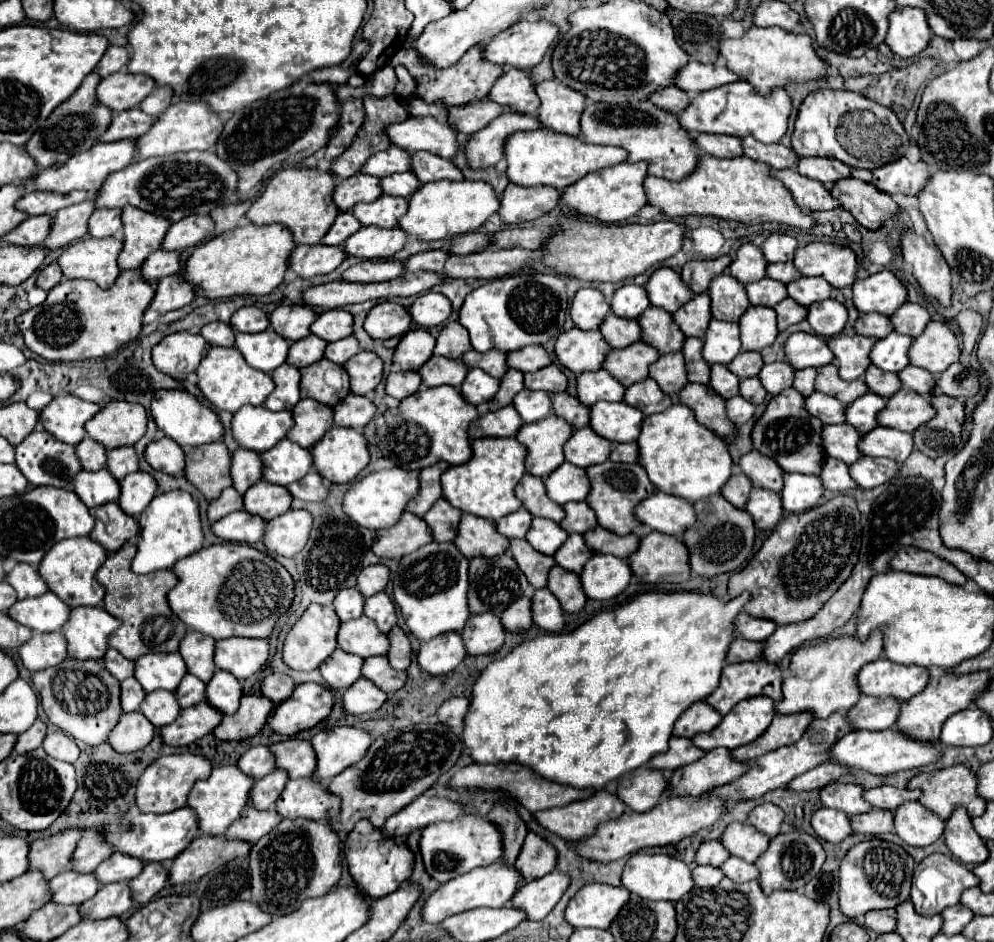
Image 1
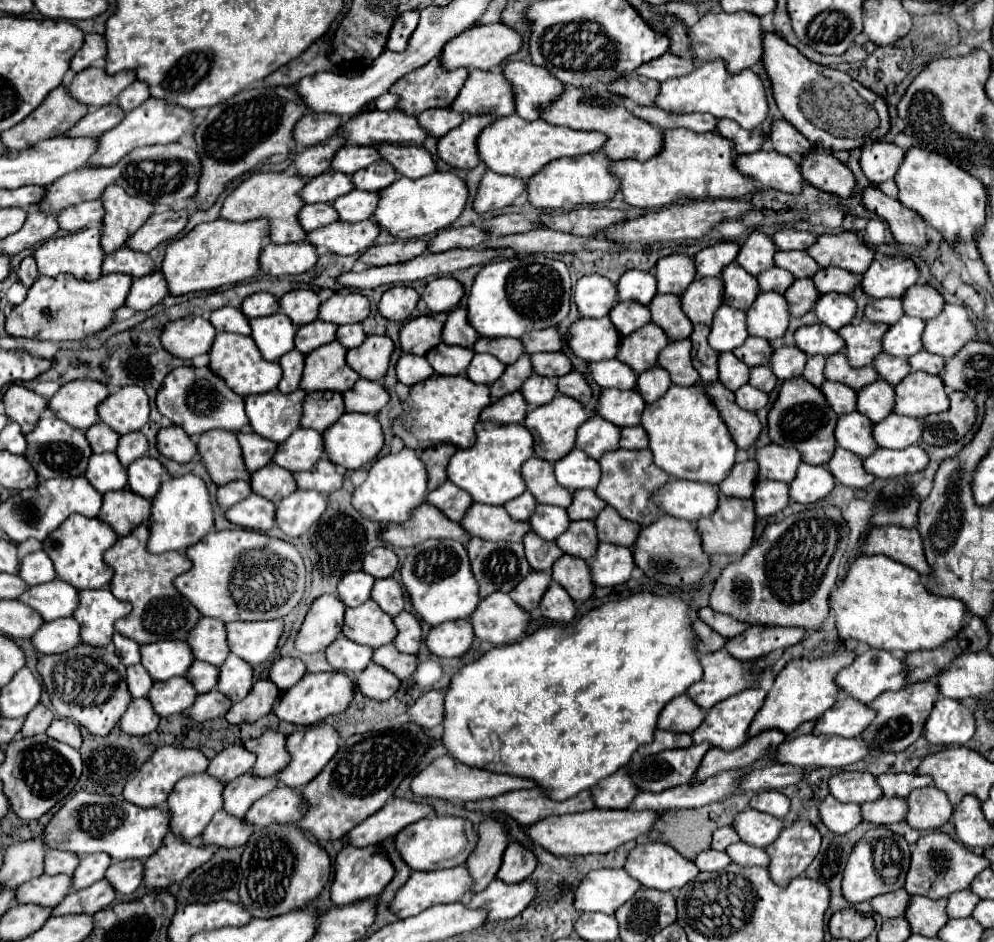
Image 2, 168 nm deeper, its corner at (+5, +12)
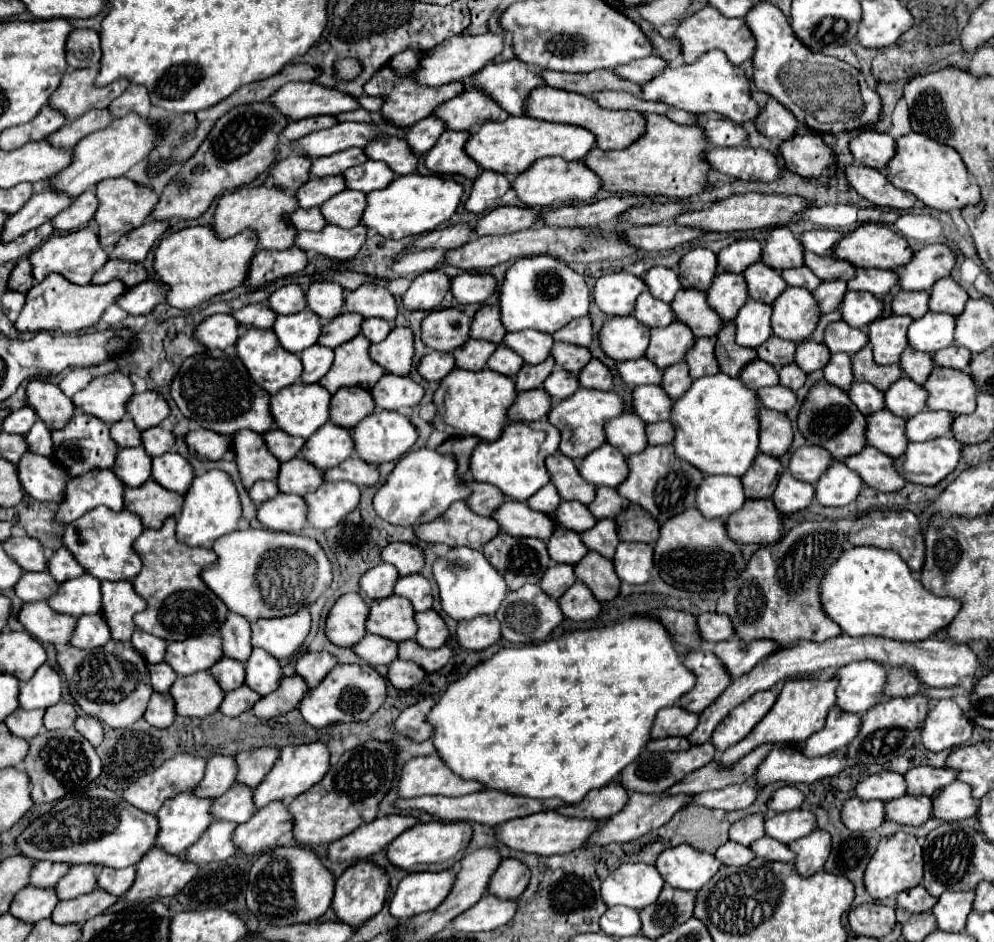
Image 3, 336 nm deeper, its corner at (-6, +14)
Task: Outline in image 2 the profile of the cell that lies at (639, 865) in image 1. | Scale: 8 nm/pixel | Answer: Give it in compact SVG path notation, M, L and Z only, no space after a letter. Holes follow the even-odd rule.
M665 843L637 845L629 853L625 869L641 885L661 891L681 889L699 875L699 869L693 861L681 857L671 845Z

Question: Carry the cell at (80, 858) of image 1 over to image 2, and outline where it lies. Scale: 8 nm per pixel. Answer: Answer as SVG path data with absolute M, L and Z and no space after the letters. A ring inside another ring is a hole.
M47 851L45 853L45 875L73 875L75 867L77 867L79 857L73 853L65 853L65 851Z

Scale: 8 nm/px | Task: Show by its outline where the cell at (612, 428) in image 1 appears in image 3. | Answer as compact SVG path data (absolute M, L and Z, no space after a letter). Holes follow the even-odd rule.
M642 385L632 391L630 411L638 415L644 423L658 423L670 417L672 399L664 393L660 385Z

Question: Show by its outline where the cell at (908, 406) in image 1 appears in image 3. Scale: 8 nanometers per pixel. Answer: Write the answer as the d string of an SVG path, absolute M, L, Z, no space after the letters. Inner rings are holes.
M934 367L934 371L922 387L928 391L926 405L936 407L934 411L968 415L976 407L976 385L972 377L968 377L968 373Z

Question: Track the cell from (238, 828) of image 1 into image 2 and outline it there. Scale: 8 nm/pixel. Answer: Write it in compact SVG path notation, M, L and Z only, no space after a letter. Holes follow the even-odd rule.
M219 811L217 815L213 815L211 823L199 835L199 845L217 845L223 849L241 847L247 843L251 831L253 829L247 823L243 823L243 819Z

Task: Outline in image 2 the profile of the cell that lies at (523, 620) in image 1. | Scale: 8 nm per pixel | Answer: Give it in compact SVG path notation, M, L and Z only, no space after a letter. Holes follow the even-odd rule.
M531 571L513 591L511 597L529 613L537 611L539 601L543 597L543 593L547 591L547 587L553 583L551 573L547 571Z

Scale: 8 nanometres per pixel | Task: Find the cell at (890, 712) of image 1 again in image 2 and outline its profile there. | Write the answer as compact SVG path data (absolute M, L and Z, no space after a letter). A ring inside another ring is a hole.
M839 695L837 703L817 719L813 735L837 735L837 737L857 737L873 721L873 711L849 695Z

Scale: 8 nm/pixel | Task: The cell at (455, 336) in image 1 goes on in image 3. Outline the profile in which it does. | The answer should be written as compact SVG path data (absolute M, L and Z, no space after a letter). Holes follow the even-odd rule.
M484 305L480 311L476 311L472 325L470 325L470 337L472 339L486 339L496 345L500 345L504 337L504 327L500 325L500 311L496 307ZM502 329L502 333L500 333Z

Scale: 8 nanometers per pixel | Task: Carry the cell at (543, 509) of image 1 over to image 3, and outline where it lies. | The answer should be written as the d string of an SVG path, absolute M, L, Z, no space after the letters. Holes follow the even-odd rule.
M554 453L546 459L546 469L550 473L550 481L556 485L562 499L580 501L584 505L592 503L596 487L588 485L580 475L572 459L562 453Z

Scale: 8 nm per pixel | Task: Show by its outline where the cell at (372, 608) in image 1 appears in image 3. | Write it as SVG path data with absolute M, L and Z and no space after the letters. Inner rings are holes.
M420 573L400 577L394 585L394 595L406 597L412 603L414 611L426 611L432 607L430 581L424 579Z

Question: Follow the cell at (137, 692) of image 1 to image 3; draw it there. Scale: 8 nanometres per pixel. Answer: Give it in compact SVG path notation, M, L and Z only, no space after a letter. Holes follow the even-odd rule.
M156 663L156 665L148 665L150 671L150 681L152 681L152 689L156 693L166 693L170 689L170 685L176 681L176 673L172 671L172 667L168 663Z

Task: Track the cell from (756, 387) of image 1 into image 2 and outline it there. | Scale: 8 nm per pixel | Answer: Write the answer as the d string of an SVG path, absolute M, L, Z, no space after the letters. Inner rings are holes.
M753 367L751 369L751 379L749 379L749 383L753 385L753 387L757 387L757 389L761 389L761 391L765 391L765 393L773 393L773 389L777 387L777 383L779 383L779 379L775 377L775 373L771 371L771 367Z

